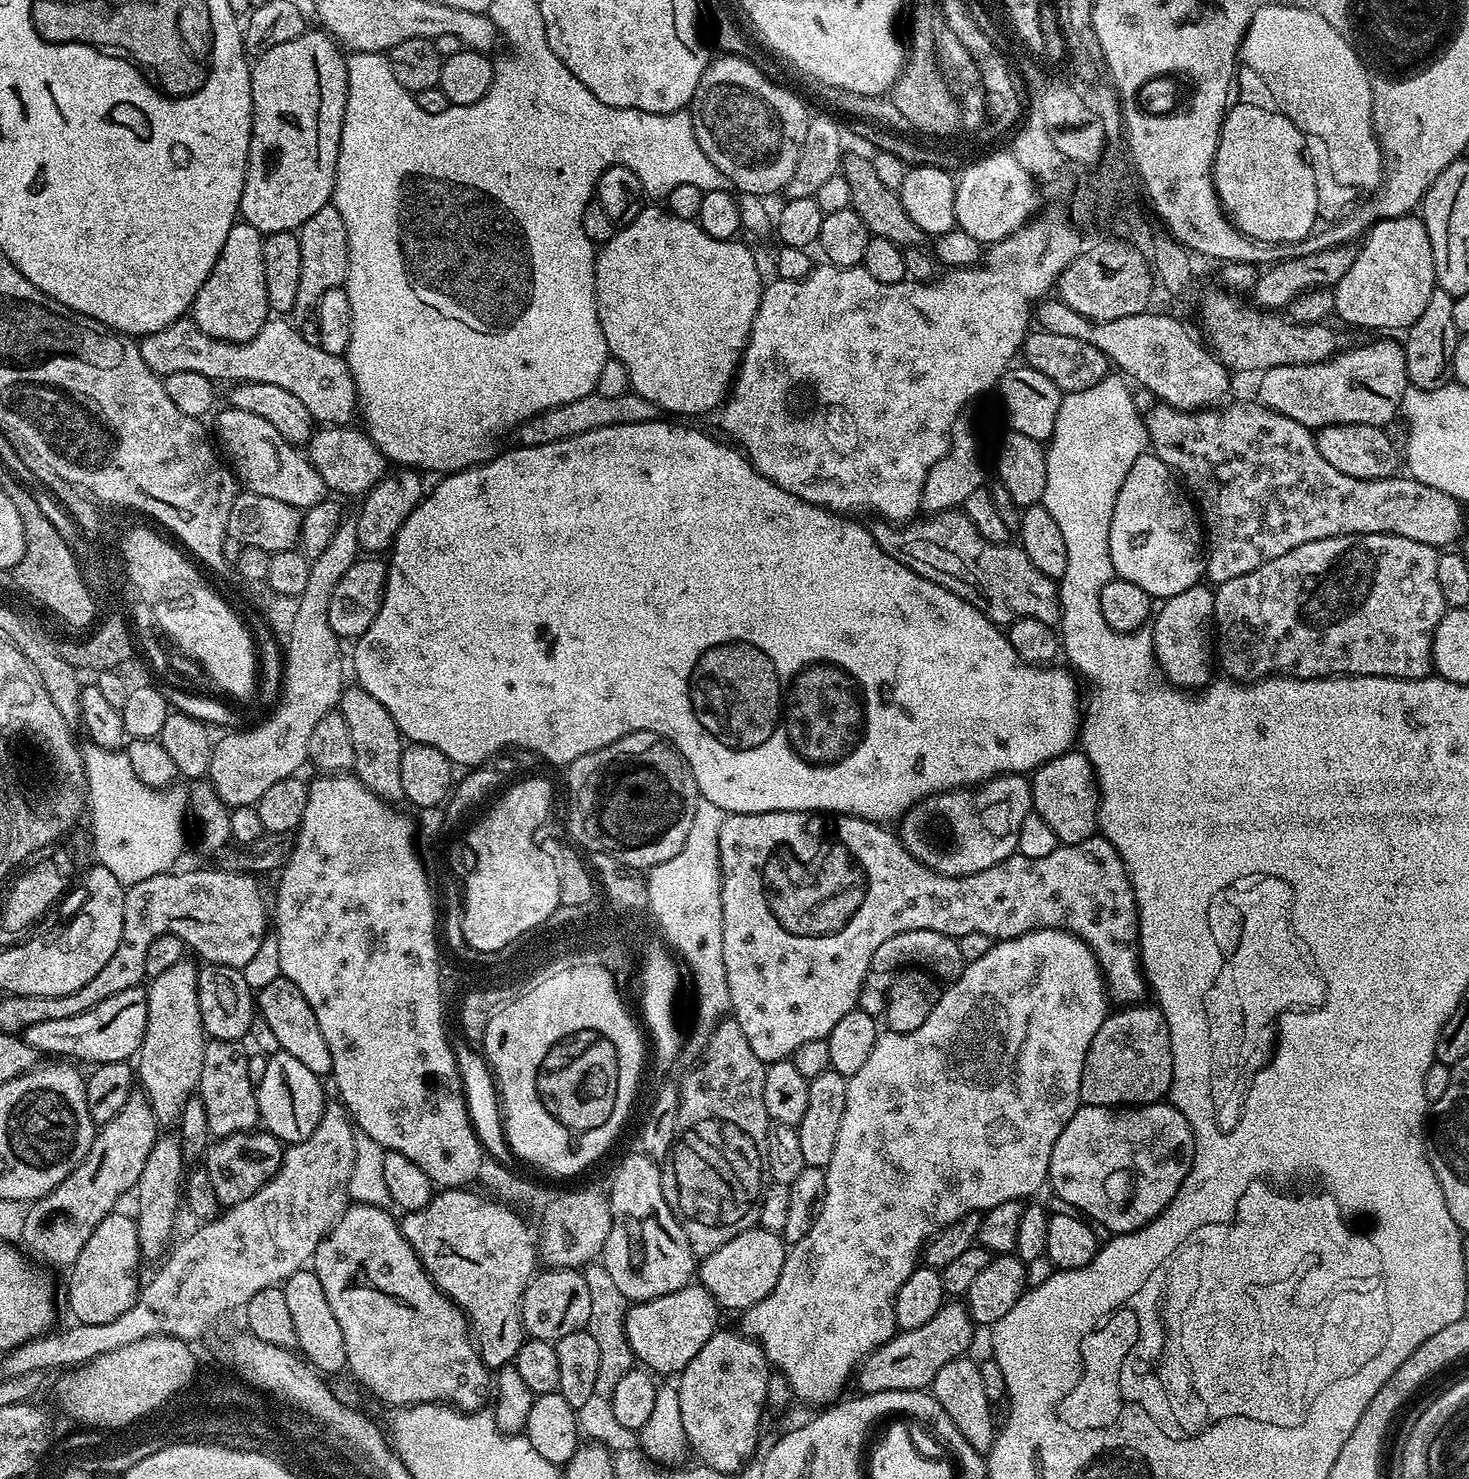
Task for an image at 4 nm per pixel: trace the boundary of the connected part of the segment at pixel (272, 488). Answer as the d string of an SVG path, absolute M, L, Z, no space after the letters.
M231 406L225 409L225 412L215 413L216 432L220 435L219 447L227 463L234 469L237 481L247 491L289 502L300 502L304 492L321 491L320 475L308 461L307 455L282 438L282 434L278 434L278 430L270 426L266 418L258 418L258 414L246 414L246 410Z

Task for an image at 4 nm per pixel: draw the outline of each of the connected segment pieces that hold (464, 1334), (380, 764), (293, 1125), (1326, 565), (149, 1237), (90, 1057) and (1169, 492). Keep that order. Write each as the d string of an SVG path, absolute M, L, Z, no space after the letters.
M349 1203L334 1227L318 1242L311 1267L322 1282L326 1302L338 1318L346 1342L347 1371L353 1372L380 1400L395 1406L453 1404L462 1412L479 1412L489 1403L494 1380L476 1351L464 1312L434 1283L422 1266L414 1246L400 1232L397 1217L378 1205Z
M359 686L345 687L340 694L338 711L350 730L350 742L354 742L354 774L374 795L389 802L404 800L402 790L402 754L406 744L402 739L390 710Z
M278 1051L263 1061L264 1073L259 1073L256 1101L260 1111L260 1124L285 1145L297 1144L318 1126L324 1113L326 1097L321 1077L310 1074L294 1054Z
M1390 534L1322 538L1318 542L1306 542L1306 546L1290 550L1290 554L1282 554L1282 558L1274 558L1274 562L1266 562L1258 566L1258 570L1250 570L1250 574L1230 578L1230 582L1219 585L1215 593L1214 652L1219 667L1220 664L1224 667L1225 677L1251 682L1278 675L1295 676L1298 680L1321 680L1327 676L1389 676L1395 680L1420 680L1423 676L1433 675L1432 635L1445 614L1446 605L1442 586L1438 586L1438 552L1428 544Z
M159 1135L148 1158L145 1169L139 1175L134 1189L136 1196L135 1222L138 1230L139 1248L143 1259L157 1260L167 1251L174 1228L176 1210L180 1208L180 1185L184 1177L186 1157L177 1135Z
M143 987L122 990L122 994L110 994L110 998L98 1002L98 1006L82 1014L34 1022L34 1026L24 1029L22 1039L26 1046L35 1049L38 1054L44 1055L45 1052L48 1058L67 1058L72 1062L85 1060L88 1066L128 1062L139 1053L142 1038L146 1034L147 1001L148 993Z
M1151 450L1144 451L1136 459L1134 466L1130 466L1122 482L1122 490L1118 490L1118 502L1114 506L1110 522L1108 545L1113 573L1119 579L1134 582L1134 586L1142 586L1142 590L1146 590L1146 594L1153 598L1182 594L1182 590L1190 590L1190 586L1201 583L1206 572L1206 536L1202 531L1202 520L1193 501L1180 493L1175 479L1177 477L1173 469L1162 462L1162 458L1158 458Z

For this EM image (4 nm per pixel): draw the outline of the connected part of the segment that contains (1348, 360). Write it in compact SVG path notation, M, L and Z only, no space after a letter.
M1372 340L1369 344L1360 344L1357 348L1350 349L1349 352L1344 351L1337 351L1331 360L1323 360L1320 364L1295 364L1266 370L1259 377L1259 403L1278 414L1286 414L1286 418L1294 418L1294 422L1302 422L1302 426L1313 430L1335 424L1388 426L1395 416L1397 419L1404 392L1410 386L1403 347L1397 341L1395 344L1392 340Z

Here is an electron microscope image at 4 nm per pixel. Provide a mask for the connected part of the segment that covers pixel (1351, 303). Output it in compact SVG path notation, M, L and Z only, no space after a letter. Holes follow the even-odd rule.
M1416 216L1377 221L1365 240L1354 264L1335 287L1335 315L1360 328L1406 330L1422 314L1436 287L1433 252L1424 223ZM1420 272L1428 272L1428 284Z

